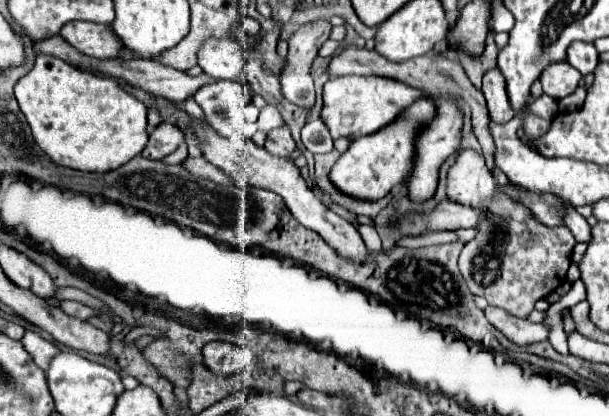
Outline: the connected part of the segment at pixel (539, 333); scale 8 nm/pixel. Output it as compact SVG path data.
M490 306L488 310L484 310L484 314L496 330L500 330L510 342L518 346L530 346L530 344L548 340L550 328L546 324L534 324L530 320L520 320L496 306Z

